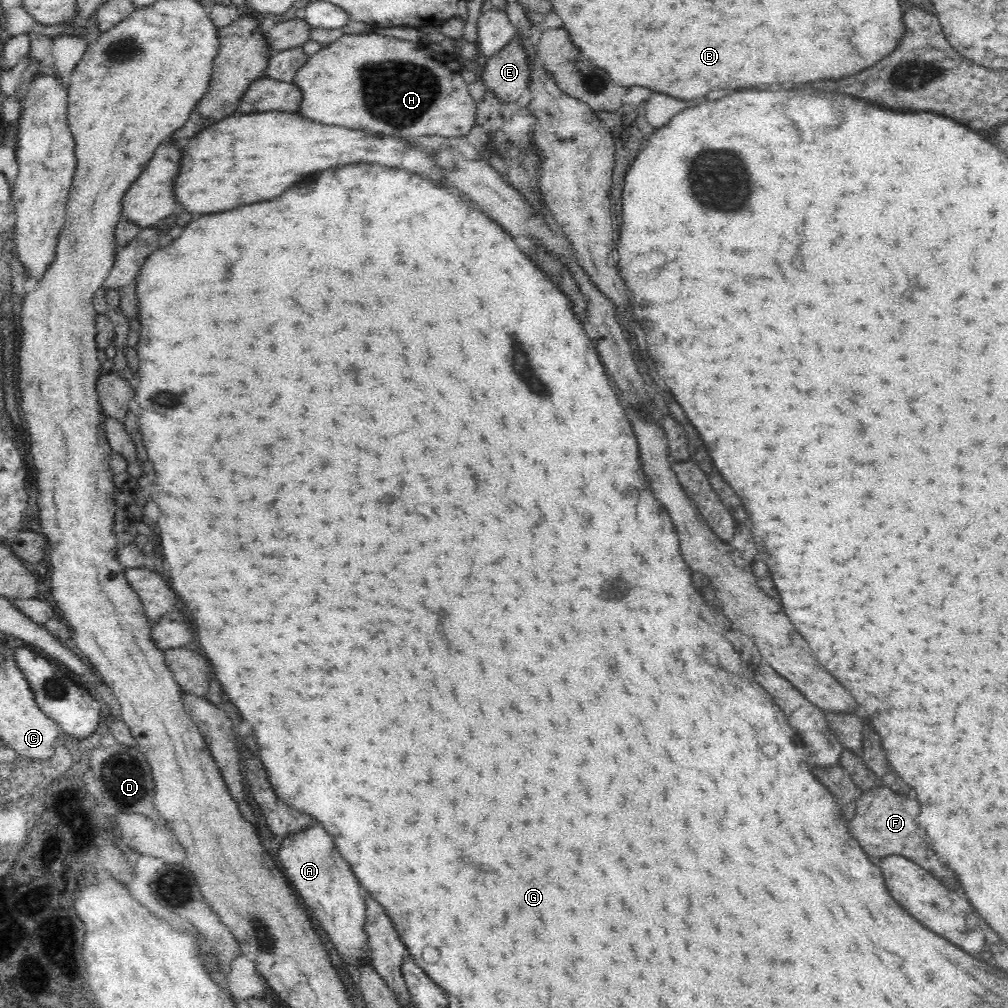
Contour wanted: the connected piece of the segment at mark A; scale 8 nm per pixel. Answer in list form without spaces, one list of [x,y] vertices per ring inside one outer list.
[[[313,820],[314,824],[310,824],[298,832],[288,832],[284,838],[281,838],[278,851],[278,860],[282,862],[282,869],[287,874],[289,884],[296,888],[296,892],[300,894],[300,898],[304,900],[304,904],[309,912],[313,912],[316,918],[320,920],[324,930],[328,933],[330,941],[334,943],[339,954],[346,956],[354,956],[356,963],[360,963],[360,959],[368,958],[368,935],[364,932],[366,905],[361,889],[358,888],[356,876],[350,870],[350,864],[342,858],[342,854],[336,848],[336,842],[332,840],[332,836],[326,832],[326,828],[320,822]]]

